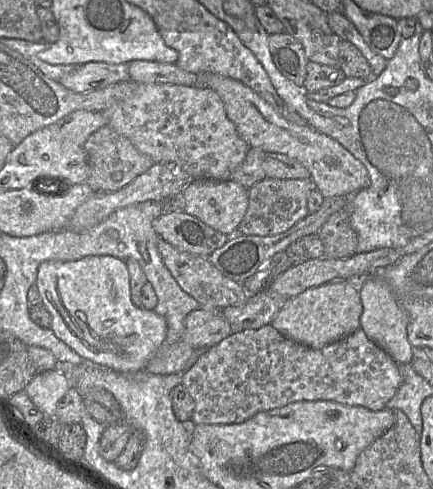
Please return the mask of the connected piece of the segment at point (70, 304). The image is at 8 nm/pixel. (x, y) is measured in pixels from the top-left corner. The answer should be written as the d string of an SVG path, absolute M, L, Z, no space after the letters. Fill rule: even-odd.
M92 255L74 261L44 261L38 267L36 285L40 300L51 315L51 330L84 361L91 361L120 373L137 372L144 369L166 338L166 319L154 310L133 303L126 261L117 257Z

